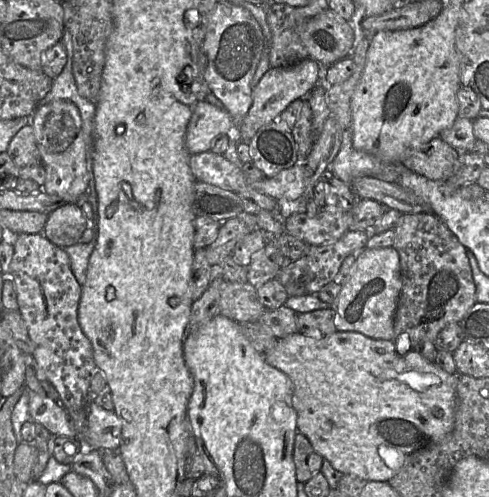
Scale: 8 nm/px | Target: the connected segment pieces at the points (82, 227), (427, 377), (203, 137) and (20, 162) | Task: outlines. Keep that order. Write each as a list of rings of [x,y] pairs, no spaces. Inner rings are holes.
[[[66,203],[48,215],[44,236],[61,248],[75,245],[84,231],[91,227],[78,203]]]
[[[335,331],[328,335],[304,335],[297,332],[279,339],[276,345],[263,355],[269,365],[285,373],[292,381],[293,405],[297,411],[297,430],[308,438],[316,452],[342,474],[355,475],[366,481],[388,481],[397,475],[420,451],[446,438],[454,427],[458,374],[447,373],[415,350],[399,354],[393,340],[373,339],[351,331]]]
[[[202,100],[187,125],[185,145],[191,155],[196,155],[209,151],[218,137],[233,131],[234,121],[229,112]]]
[[[30,123],[12,138],[7,152],[17,168],[18,178],[33,180],[40,186],[44,184],[46,171]]]

